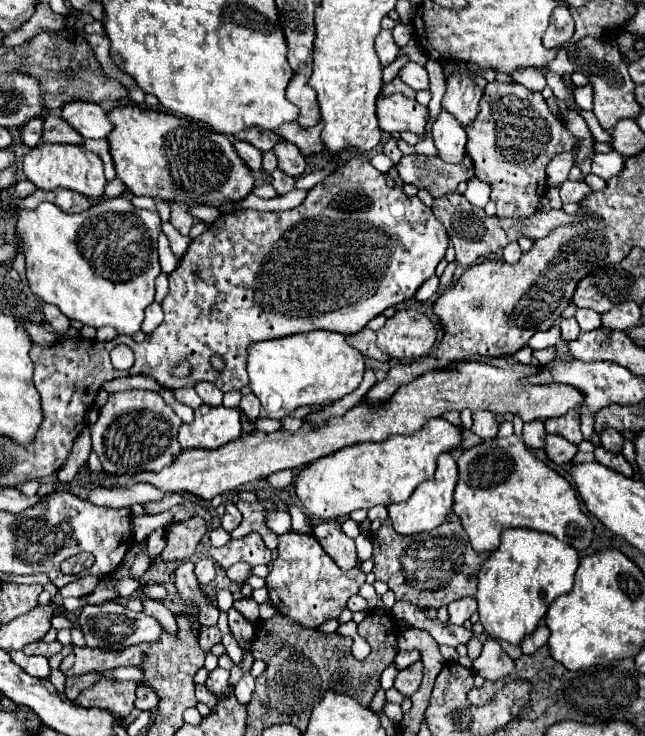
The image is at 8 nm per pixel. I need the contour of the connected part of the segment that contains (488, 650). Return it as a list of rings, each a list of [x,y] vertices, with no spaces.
[[[486,640],[480,658],[474,660],[474,672],[486,680],[500,680],[514,670],[514,660],[500,648],[496,640]]]

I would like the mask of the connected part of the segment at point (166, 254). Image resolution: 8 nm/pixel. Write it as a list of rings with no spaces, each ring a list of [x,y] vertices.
[[[160,234],[160,240],[158,240],[158,252],[160,252],[160,266],[162,266],[162,272],[164,272],[164,274],[170,274],[170,272],[178,266],[178,258],[176,258],[174,252],[170,250],[168,238],[166,238],[164,234]]]

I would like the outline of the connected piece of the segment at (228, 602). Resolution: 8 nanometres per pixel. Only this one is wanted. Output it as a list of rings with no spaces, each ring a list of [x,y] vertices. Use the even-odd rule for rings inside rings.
[[[220,588],[220,590],[216,590],[216,604],[218,604],[218,608],[220,608],[222,612],[228,612],[228,608],[234,604],[234,600],[232,600],[232,592],[230,592],[228,588]]]

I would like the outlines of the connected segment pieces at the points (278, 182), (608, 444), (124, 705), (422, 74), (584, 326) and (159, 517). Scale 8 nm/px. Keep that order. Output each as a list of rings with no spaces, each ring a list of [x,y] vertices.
[[[276,168],[272,174],[270,174],[270,184],[272,188],[278,192],[278,194],[288,194],[292,188],[294,188],[294,178],[284,174],[280,168]]]
[[[602,428],[602,434],[598,434],[600,438],[600,446],[610,450],[610,452],[620,452],[622,450],[622,444],[624,444],[624,438],[618,430],[614,428]]]
[[[100,678],[96,680],[96,684],[82,690],[74,702],[84,708],[104,708],[104,710],[110,710],[118,718],[126,718],[134,710],[136,686],[138,682],[134,680],[110,682],[110,680]]]
[[[408,62],[400,72],[398,72],[398,78],[414,88],[414,90],[426,90],[428,88],[428,72],[424,66],[418,66],[414,62]]]
[[[578,308],[576,314],[574,314],[574,318],[576,318],[576,322],[578,322],[578,326],[580,326],[582,332],[590,332],[590,330],[594,330],[594,328],[600,326],[600,314],[594,312],[594,310],[580,310]]]
[[[154,514],[154,516],[140,516],[132,518],[132,534],[136,540],[146,538],[156,528],[166,528],[166,524],[172,522],[172,516],[168,514]]]

